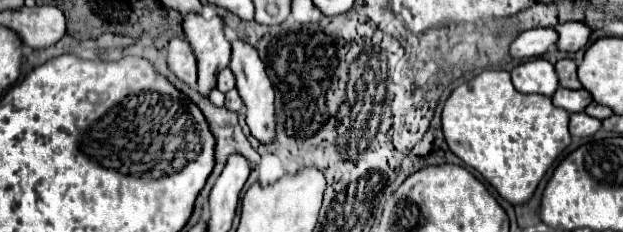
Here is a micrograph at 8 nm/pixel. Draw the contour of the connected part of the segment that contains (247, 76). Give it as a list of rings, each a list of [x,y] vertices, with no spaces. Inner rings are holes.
[[[234,41],[232,43],[232,59],[230,59],[230,69],[236,77],[236,89],[246,105],[246,123],[250,127],[250,133],[262,143],[262,145],[272,145],[276,139],[276,111],[274,111],[274,87],[266,75],[266,69],[254,51],[252,45],[244,41]]]

